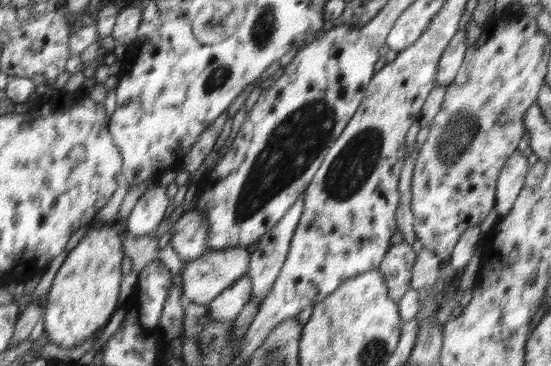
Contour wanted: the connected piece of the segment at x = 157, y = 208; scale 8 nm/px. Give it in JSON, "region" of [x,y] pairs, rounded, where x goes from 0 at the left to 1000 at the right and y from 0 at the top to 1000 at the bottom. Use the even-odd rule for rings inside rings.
{"region":[[[283,503],[252,541],[223,617],[243,645],[279,637],[309,557],[301,514]]]}

